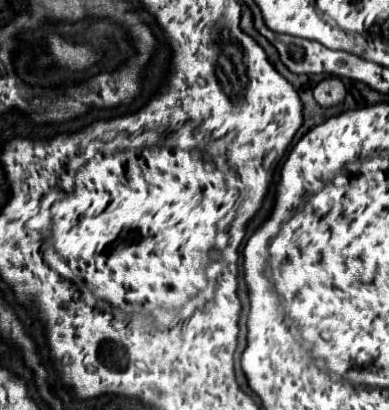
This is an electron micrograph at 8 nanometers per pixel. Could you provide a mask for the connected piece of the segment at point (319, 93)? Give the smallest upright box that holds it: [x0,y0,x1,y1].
[314,77,346,107]

